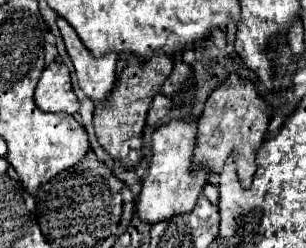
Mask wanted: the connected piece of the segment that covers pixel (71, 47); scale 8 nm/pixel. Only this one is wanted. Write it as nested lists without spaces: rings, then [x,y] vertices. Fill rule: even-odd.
[[[58,18],[58,28],[64,38],[66,50],[74,62],[80,88],[86,92],[86,96],[90,100],[102,102],[104,98],[108,98],[110,88],[116,80],[114,72],[116,72],[116,58],[118,56],[114,52],[108,52],[100,58],[94,58],[90,54],[90,50],[78,38],[74,28],[64,18]]]

